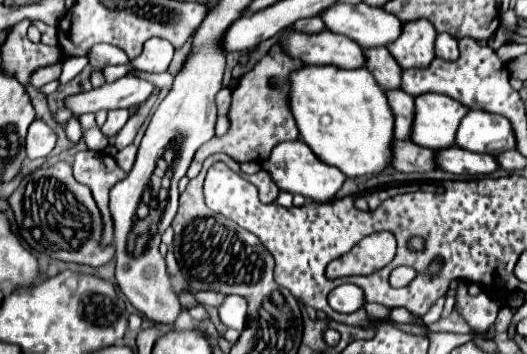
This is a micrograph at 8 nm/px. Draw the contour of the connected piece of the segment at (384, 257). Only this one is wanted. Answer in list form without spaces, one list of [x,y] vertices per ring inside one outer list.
[[[389,231],[367,235],[349,253],[327,267],[327,277],[369,275],[385,267],[395,257],[395,237]]]

